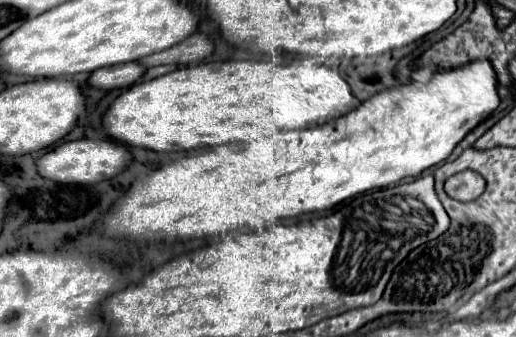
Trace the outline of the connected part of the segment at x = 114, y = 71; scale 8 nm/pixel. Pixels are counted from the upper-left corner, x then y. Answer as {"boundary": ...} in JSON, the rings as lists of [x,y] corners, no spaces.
{"boundary":[[[123,63],[123,65],[111,65],[103,67],[99,71],[93,71],[89,77],[89,83],[97,89],[115,89],[115,87],[131,87],[147,67],[141,63]]]}

